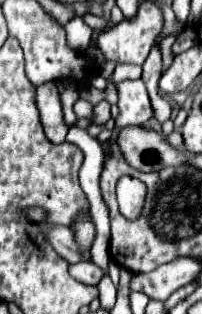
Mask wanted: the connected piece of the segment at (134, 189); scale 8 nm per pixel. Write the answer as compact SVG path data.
M122 177L116 187L116 195L120 201L120 213L132 221L140 217L146 199L146 187L134 177Z

